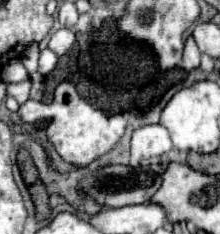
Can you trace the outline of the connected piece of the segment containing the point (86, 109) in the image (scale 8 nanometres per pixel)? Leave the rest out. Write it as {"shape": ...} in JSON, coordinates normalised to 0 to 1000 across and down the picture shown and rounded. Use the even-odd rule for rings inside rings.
{"shape":[[[282,350],[264,359],[255,393],[245,393],[245,427],[227,444],[100,444],[82,470],[100,521],[118,530],[164,530],[191,513],[227,513],[209,564],[218,564],[218,598],[236,607],[236,624],[255,632],[255,650],[282,667],[282,684],[300,684],[309,701],[336,709],[391,709],[418,684],[473,667],[564,573],[573,547],[573,504],[564,487],[518,487],[518,496],[482,496],[464,470],[418,462],[318,350]]]}

